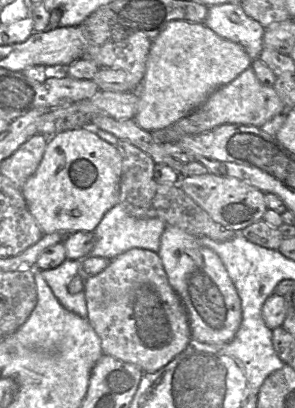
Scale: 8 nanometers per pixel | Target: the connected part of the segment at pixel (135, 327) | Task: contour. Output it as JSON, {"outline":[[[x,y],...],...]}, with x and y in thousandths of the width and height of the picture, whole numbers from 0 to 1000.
{"outline":[[[458,608],[376,635],[342,669],[288,684],[285,721],[295,784],[339,831],[349,868],[454,892],[488,914],[525,912],[566,895],[647,831],[631,755],[576,699],[536,620],[512,613]]]}

